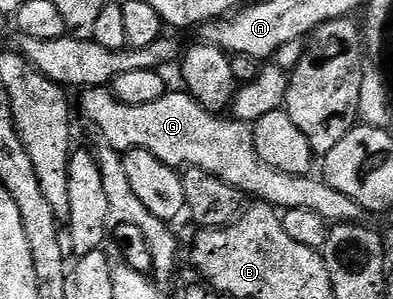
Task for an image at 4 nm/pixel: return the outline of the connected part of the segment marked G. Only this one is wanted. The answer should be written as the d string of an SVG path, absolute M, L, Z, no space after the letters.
M89 87L81 94L84 96L80 99L80 111L100 130L100 135L104 138L101 140L118 152L125 153L137 147L148 150L154 157L173 169L187 169L189 167L206 169L206 173L214 173L214 177L226 181L226 185L234 185L245 196L253 195L251 197L253 200L269 203L271 207L284 211L310 209L310 213L318 213L318 217L327 219L332 225L358 223L365 218L366 212L359 205L350 201L350 197L346 197L346 193L338 193L338 189L325 183L323 178L312 179L311 174L282 173L278 169L266 165L266 161L262 161L262 157L258 157L258 153L254 149L252 128L249 124L240 123L231 117L220 119L224 117L207 111L194 96L188 94L187 90L179 90L169 90L168 94L163 95L158 101L150 101L150 105L126 105L122 101L118 101L108 87Z

